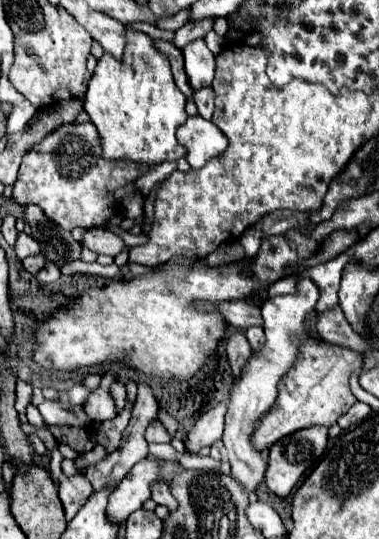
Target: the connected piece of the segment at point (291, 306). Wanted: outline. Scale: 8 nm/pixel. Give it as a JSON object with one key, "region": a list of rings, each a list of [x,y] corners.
{"region":[[[302,279],[296,285],[296,295],[278,295],[272,299],[266,299],[262,305],[262,317],[264,317],[264,333],[266,333],[266,345],[256,351],[250,361],[246,363],[240,381],[234,381],[230,403],[226,409],[226,427],[224,427],[224,445],[228,451],[228,459],[232,465],[232,477],[240,481],[248,491],[256,493],[258,485],[264,479],[266,463],[262,459],[262,453],[252,445],[252,433],[256,429],[256,421],[272,407],[278,395],[278,381],[280,377],[290,369],[292,361],[298,355],[298,349],[304,339],[310,335],[304,331],[304,319],[314,309],[318,301],[318,287],[310,279]]]}

